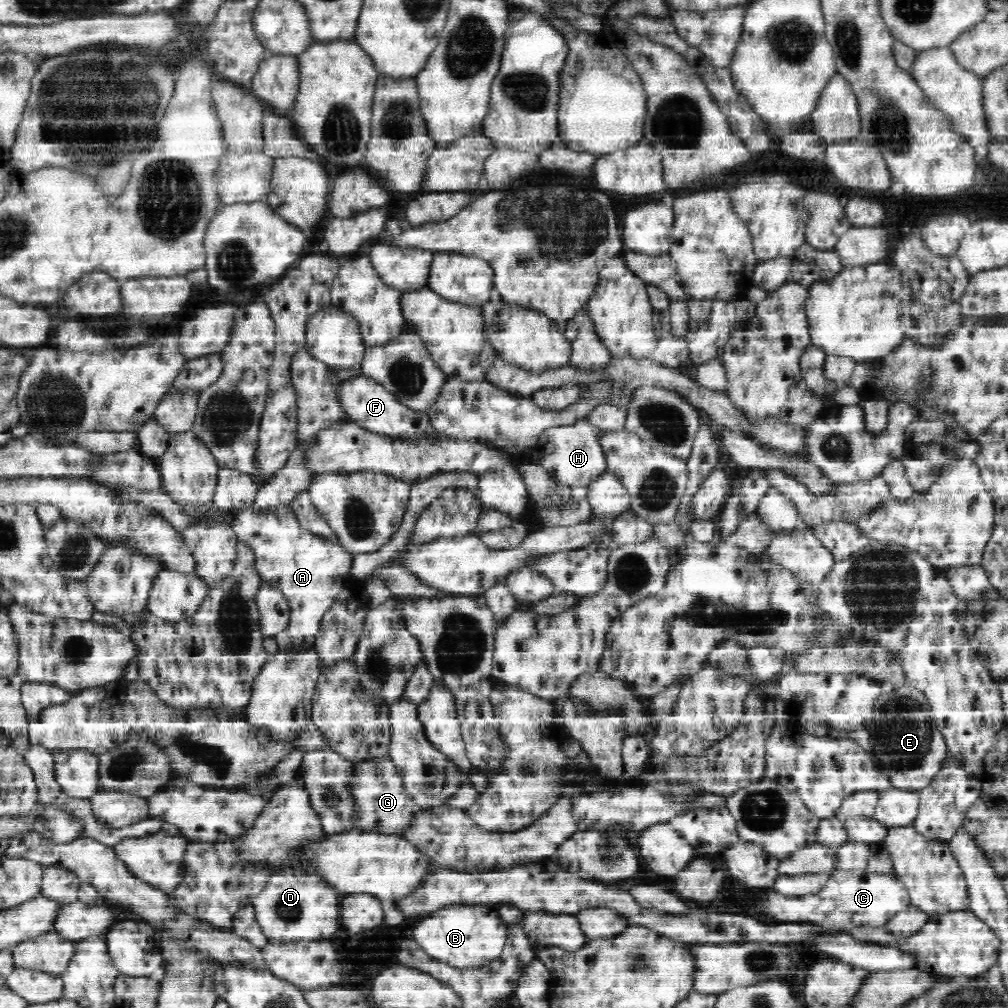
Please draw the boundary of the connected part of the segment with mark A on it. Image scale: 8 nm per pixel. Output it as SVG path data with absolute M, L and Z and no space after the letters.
M250 502L231 516L231 525L239 542L246 543L254 551L256 569L262 583L278 589L288 601L289 625L286 630L274 636L277 644L281 648L299 648L301 650L314 647L315 634L318 634L320 630L325 612L334 604L336 597L344 588L344 578L350 576L352 553L349 553L341 544L330 543L310 531L305 531L299 523L291 502L282 502L282 504L266 506L266 508L259 508L255 506L255 502Z

